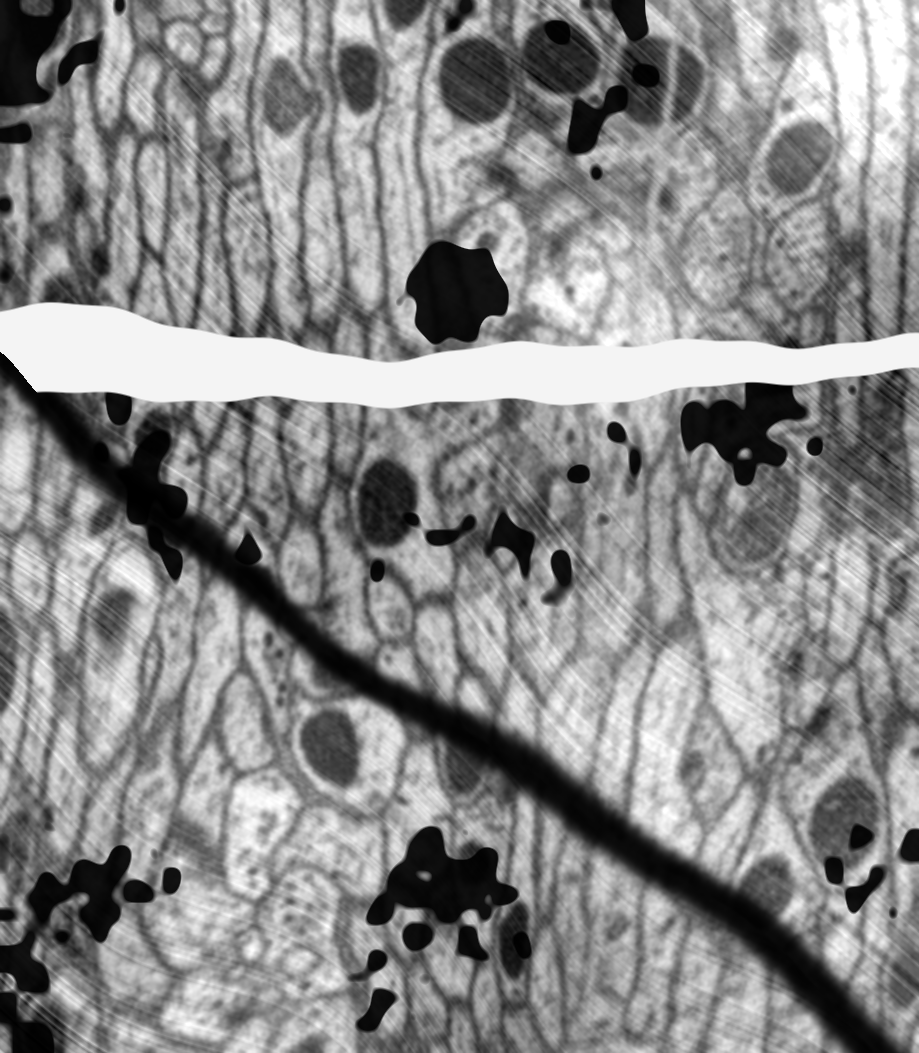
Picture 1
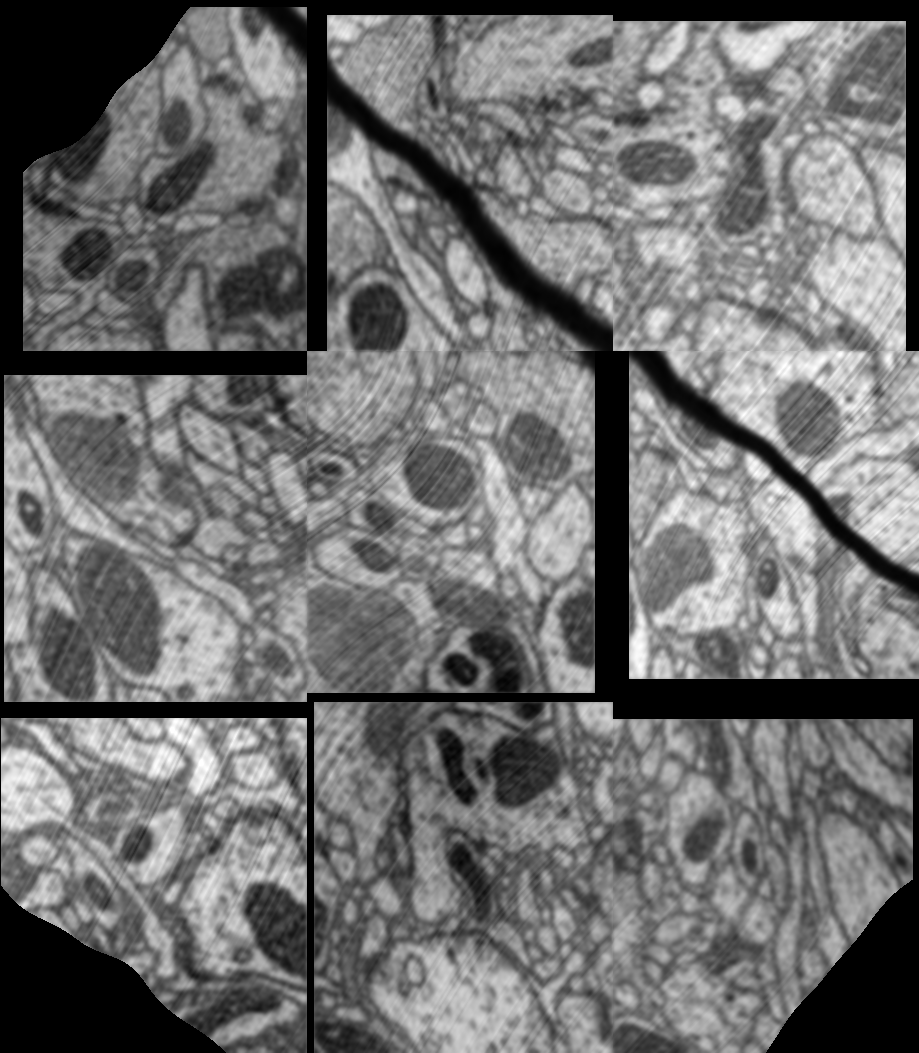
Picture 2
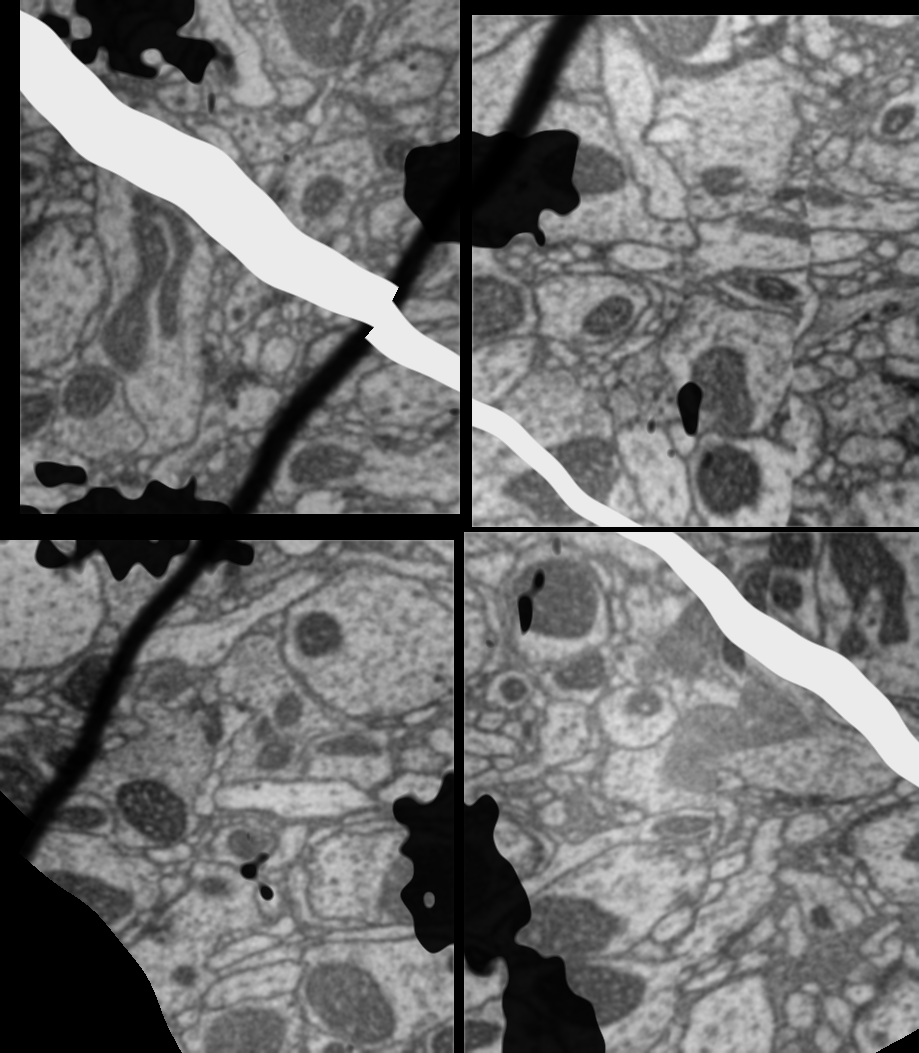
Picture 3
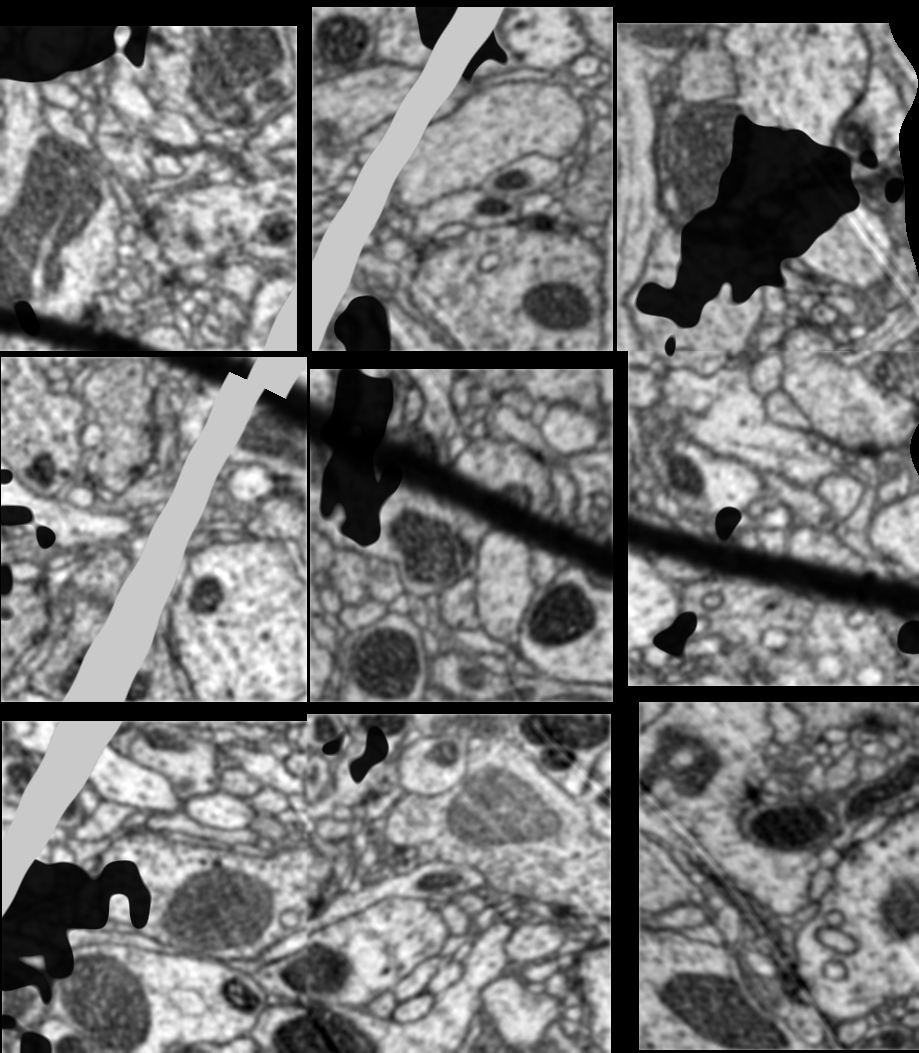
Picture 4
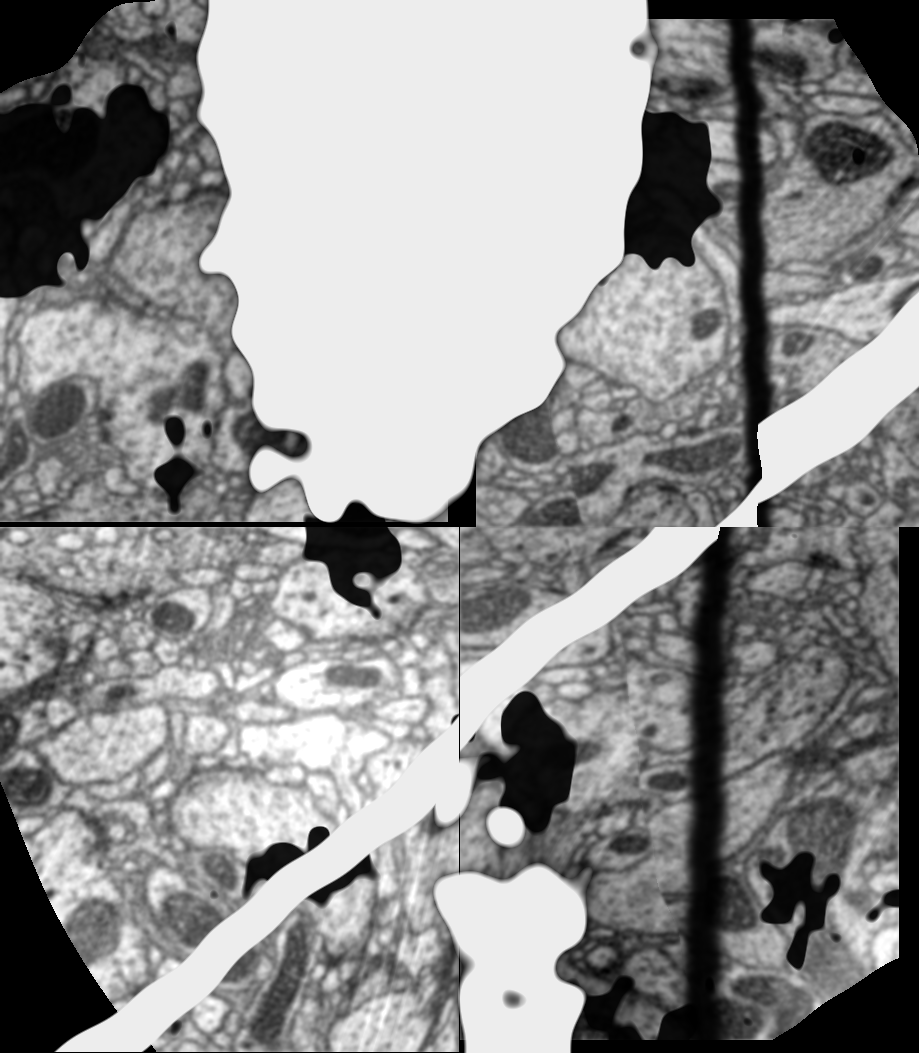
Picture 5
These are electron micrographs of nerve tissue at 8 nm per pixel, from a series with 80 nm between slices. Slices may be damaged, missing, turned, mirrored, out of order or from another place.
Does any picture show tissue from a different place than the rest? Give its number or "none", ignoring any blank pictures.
1

